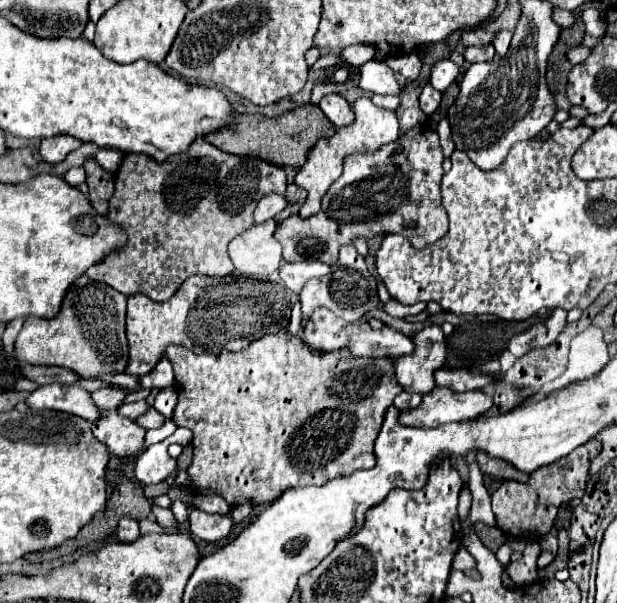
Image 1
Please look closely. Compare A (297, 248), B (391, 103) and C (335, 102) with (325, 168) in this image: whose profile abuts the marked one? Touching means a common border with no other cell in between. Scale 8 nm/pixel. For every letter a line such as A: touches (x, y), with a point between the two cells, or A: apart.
A: touches (341, 174)
B: touches (378, 105)
C: touches (353, 120)

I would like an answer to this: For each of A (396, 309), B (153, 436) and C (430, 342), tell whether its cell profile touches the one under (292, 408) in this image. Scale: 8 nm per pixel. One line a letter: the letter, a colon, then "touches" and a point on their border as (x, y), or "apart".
A: apart
B: touches (174, 422)
C: touches (394, 376)

